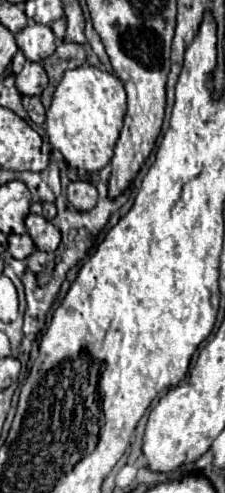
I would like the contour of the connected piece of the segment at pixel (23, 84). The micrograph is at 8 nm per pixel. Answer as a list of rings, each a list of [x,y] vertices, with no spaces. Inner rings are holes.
[[[26,61],[24,69],[16,75],[16,89],[26,97],[34,97],[44,91],[46,81],[48,81],[48,77],[46,77],[46,71],[42,69],[42,65]]]

